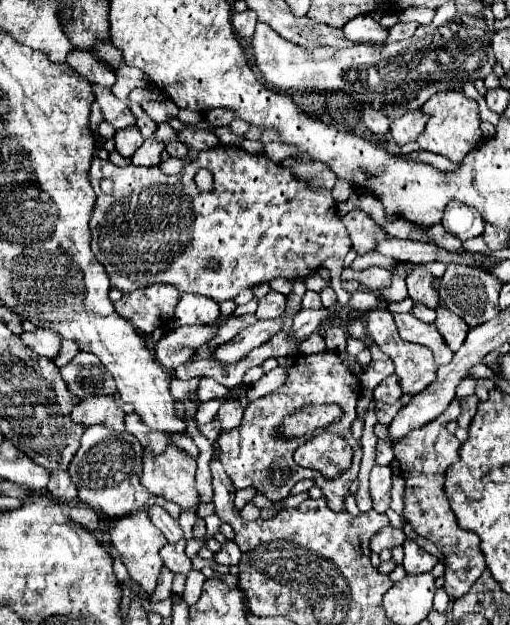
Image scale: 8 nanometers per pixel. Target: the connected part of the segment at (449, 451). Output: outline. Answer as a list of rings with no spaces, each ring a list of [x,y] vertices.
[[[454,397],[450,407],[438,419],[430,421],[426,427],[410,431],[402,441],[394,445],[394,455],[400,461],[400,469],[406,479],[406,493],[404,493],[406,519],[410,521],[410,525],[418,535],[432,541],[444,553],[446,557],[444,589],[450,599],[462,597],[486,569],[486,561],[482,559],[482,549],[478,547],[478,535],[458,527],[456,515],[444,491],[446,469],[458,461],[458,451],[462,445],[454,435],[446,431],[446,423],[450,419],[458,419],[458,415],[462,413],[462,399],[464,397]]]

